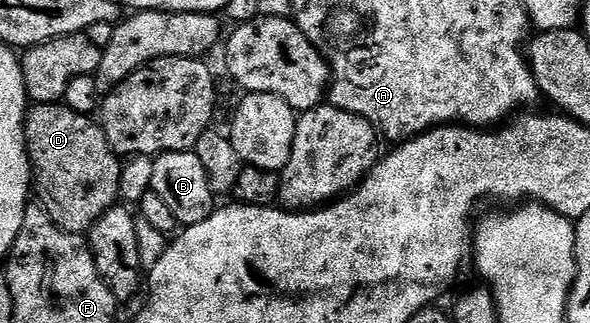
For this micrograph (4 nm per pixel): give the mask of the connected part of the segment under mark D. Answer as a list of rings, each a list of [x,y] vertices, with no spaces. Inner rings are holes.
[[[62,102],[35,104],[27,114],[25,138],[27,157],[31,160],[33,169],[33,188],[51,215],[51,221],[66,232],[90,233],[92,226],[121,200],[119,191],[124,161],[111,148],[102,123],[91,116],[77,114]]]

